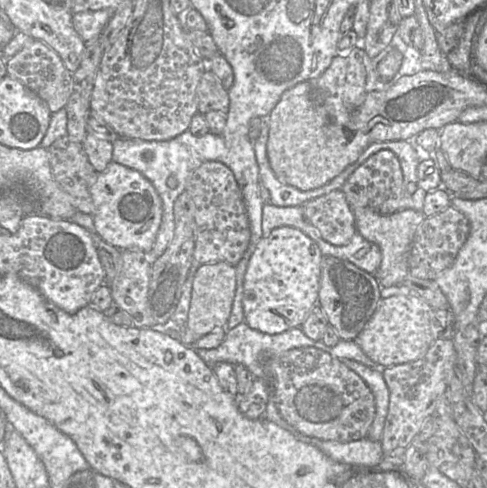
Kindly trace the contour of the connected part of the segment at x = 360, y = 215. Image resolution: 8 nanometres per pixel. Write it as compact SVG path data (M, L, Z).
M353 207L356 232L367 241L376 244L381 251L381 263L375 273L380 288L390 288L399 285L408 274L408 254L414 235L419 225L424 221L422 212L411 209L400 210L390 215L381 215L365 207Z

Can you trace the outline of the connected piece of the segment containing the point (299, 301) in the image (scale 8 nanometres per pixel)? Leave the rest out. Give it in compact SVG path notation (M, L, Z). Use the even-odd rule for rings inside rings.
M281 226L272 230L268 236L263 236L249 259L244 275L244 322L250 328L266 334L279 334L288 329L301 327L306 316L318 302L323 258L318 245L295 227Z

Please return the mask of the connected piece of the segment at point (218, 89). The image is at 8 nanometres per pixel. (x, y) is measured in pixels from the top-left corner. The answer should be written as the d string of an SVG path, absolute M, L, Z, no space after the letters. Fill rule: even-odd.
M209 69L202 74L196 94L198 113L218 111L227 114L229 110L228 90Z

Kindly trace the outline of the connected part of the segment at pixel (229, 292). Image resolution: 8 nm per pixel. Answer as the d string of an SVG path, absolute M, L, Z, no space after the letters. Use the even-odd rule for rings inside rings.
M221 261L201 264L193 278L190 307L184 333L177 331L178 339L190 346L214 329L225 327L231 313L235 291L235 265Z

